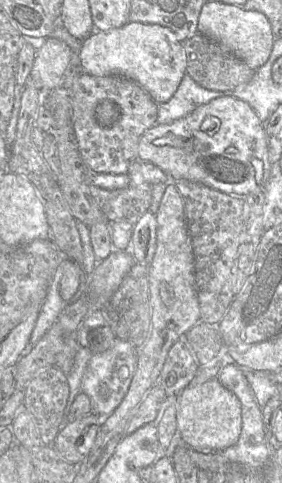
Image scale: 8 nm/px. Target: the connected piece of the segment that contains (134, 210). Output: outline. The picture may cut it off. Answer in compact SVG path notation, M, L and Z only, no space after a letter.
M136 159L129 165L130 178L125 188L106 190L90 184L90 194L109 223L125 220L136 224L149 210L152 201L152 186L142 174L142 161Z

